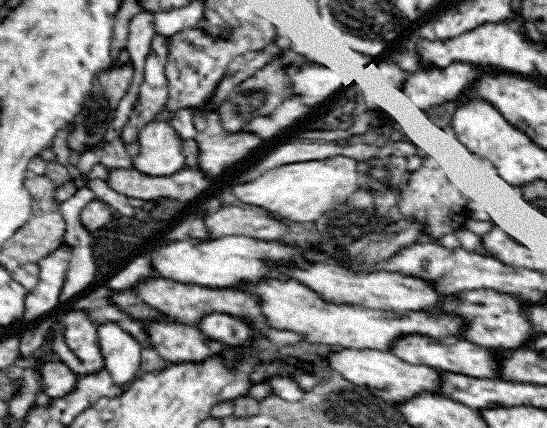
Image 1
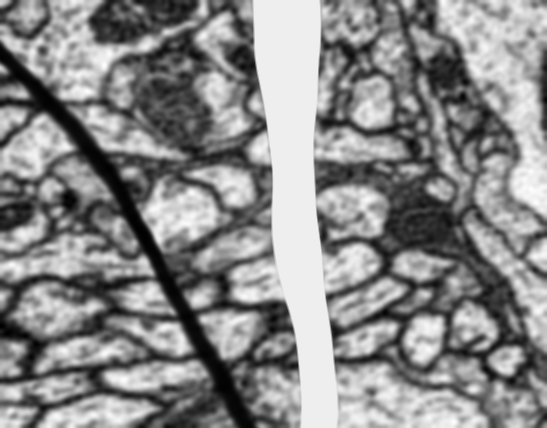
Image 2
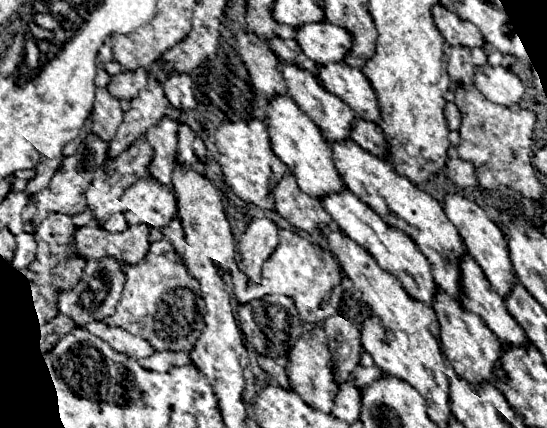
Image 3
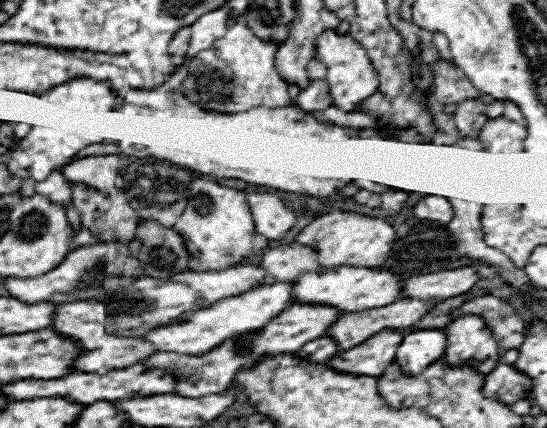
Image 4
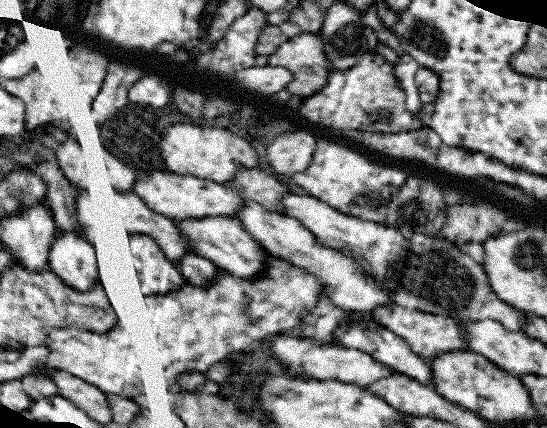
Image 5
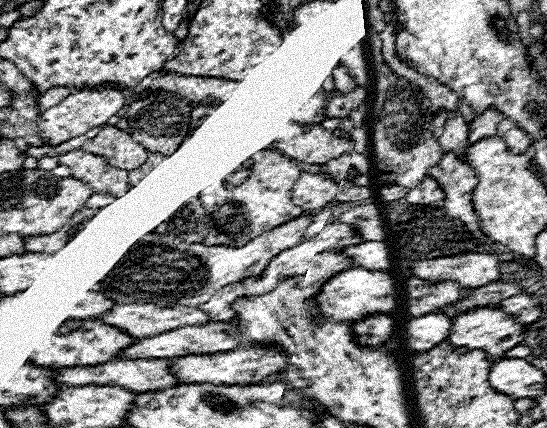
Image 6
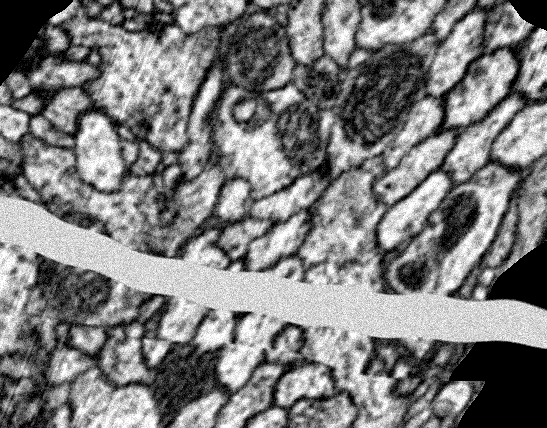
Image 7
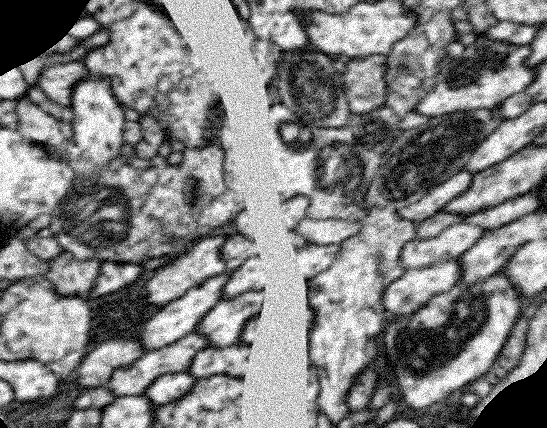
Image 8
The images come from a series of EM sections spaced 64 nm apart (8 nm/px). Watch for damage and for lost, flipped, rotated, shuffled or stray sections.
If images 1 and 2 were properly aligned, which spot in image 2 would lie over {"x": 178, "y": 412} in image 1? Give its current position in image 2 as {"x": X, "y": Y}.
{"x": 351, "y": 413}

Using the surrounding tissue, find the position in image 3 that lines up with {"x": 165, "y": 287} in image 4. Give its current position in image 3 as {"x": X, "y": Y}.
{"x": 370, "y": 298}

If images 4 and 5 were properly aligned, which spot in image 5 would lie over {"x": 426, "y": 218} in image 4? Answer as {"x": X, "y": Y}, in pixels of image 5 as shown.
{"x": 148, "y": 109}

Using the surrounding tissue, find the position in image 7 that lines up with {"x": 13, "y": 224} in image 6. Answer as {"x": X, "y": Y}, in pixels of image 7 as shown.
{"x": 432, "y": 4}

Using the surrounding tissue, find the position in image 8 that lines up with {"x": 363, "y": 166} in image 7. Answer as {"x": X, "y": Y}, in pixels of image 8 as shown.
{"x": 411, "y": 226}

